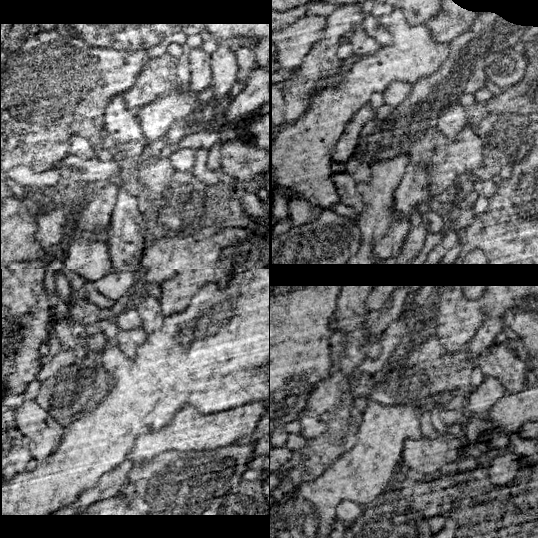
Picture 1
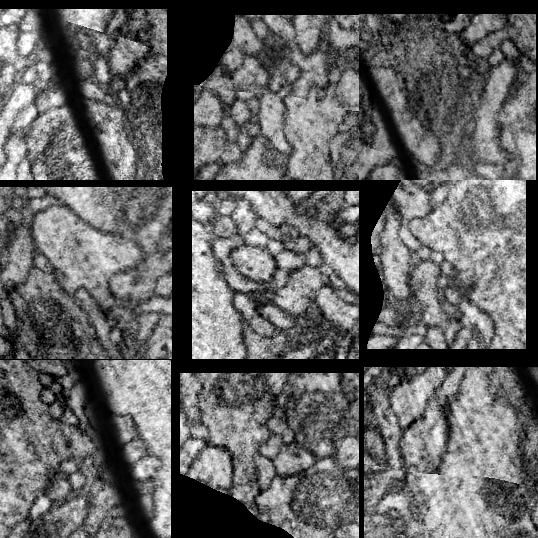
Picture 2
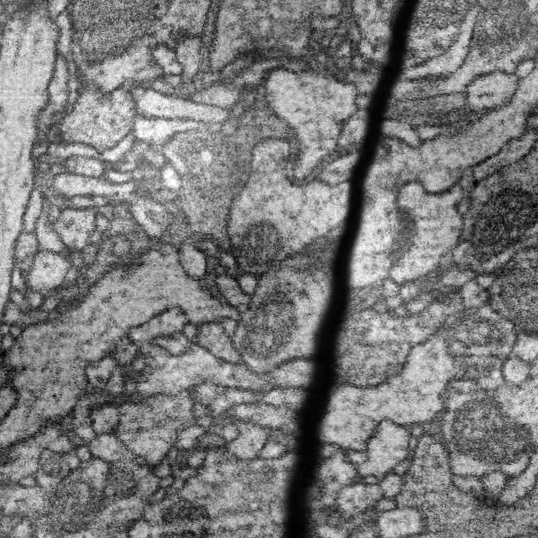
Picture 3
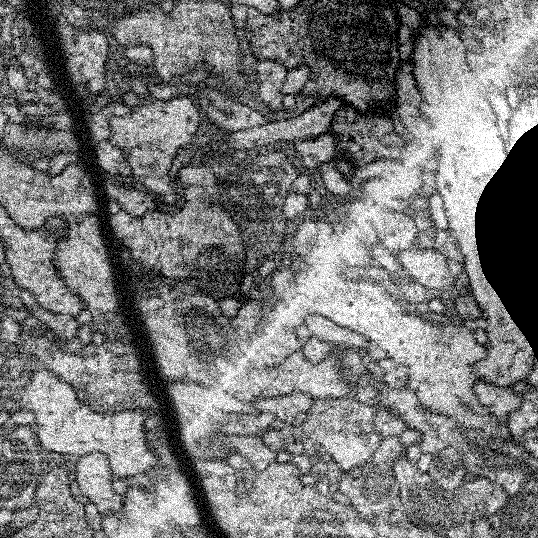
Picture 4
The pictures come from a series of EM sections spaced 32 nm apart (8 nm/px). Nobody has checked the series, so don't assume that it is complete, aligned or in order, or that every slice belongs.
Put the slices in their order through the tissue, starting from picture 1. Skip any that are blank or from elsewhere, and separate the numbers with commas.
1, 4, 3, 2

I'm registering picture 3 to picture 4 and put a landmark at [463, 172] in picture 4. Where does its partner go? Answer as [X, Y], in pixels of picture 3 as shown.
[8, 173]

